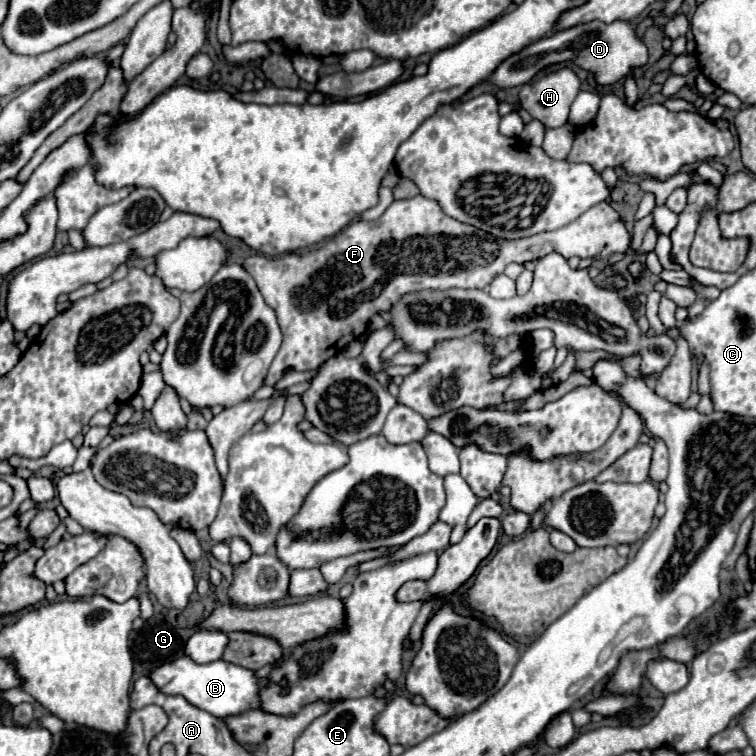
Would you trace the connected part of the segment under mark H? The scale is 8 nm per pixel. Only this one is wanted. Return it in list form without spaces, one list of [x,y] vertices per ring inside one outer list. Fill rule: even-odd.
[[[564,66],[556,72],[542,74],[524,84],[518,98],[520,106],[546,128],[558,128],[566,124],[570,104],[580,92],[578,74]]]

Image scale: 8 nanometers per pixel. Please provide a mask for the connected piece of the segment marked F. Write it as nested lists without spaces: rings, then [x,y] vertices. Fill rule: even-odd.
[[[416,196],[418,200],[394,200],[386,212],[374,220],[364,222],[356,220],[350,222],[340,230],[338,236],[330,238],[320,248],[308,250],[306,254],[292,252],[282,254],[278,258],[268,256],[250,256],[244,260],[246,272],[258,282],[258,288],[270,308],[276,310],[278,324],[282,328],[284,340],[282,346],[270,364],[270,370],[264,378],[264,382],[278,382],[284,374],[284,368],[294,368],[298,372],[302,370],[316,370],[326,362],[330,356],[336,356],[336,350],[344,350],[352,340],[360,338],[364,334],[364,328],[368,320],[378,312],[388,312],[396,300],[400,300],[402,294],[414,292],[414,290],[448,290],[448,288],[484,288],[488,286],[510,262],[526,264],[530,260],[540,260],[550,252],[558,252],[564,258],[606,258],[608,254],[626,252],[628,250],[628,234],[620,220],[620,216],[614,212],[614,208],[608,202],[600,202],[586,210],[580,218],[566,224],[564,228],[542,232],[530,238],[522,240],[500,240],[494,238],[488,232],[482,232],[470,224],[462,224],[442,212],[436,200]]]

